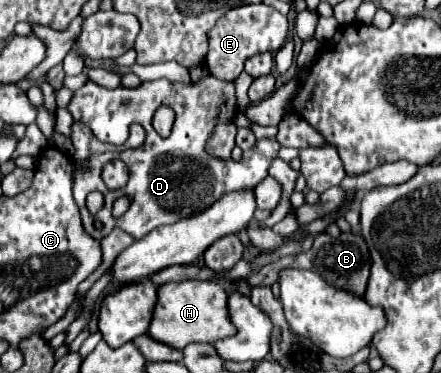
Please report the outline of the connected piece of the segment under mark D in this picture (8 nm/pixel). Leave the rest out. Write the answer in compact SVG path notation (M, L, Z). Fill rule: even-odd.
M211 75L191 85L157 79L157 81L145 81L135 89L127 89L122 85L115 89L105 89L93 81L87 81L81 89L75 91L69 103L69 111L77 123L91 127L91 131L95 133L99 141L123 145L128 138L131 123L141 123L147 131L145 143L139 149L131 149L131 151L127 149L119 153L99 153L87 159L87 171L75 169L75 175L73 175L75 201L81 209L83 227L93 239L101 241L115 227L127 231L135 239L141 239L155 227L175 223L181 217L187 217L195 211L201 211L203 207L209 207L223 193L255 187L263 177L267 177L269 165L275 159L279 159L281 145L277 137L257 139L255 147L243 151L241 161L233 161L233 159L221 161L205 153L205 143L211 131L214 131L218 117L221 123L227 123L236 112L236 95L233 85L231 83L219 85L219 81L221 79L215 79ZM211 87L217 87L217 89L211 89ZM219 87L225 87L225 89L219 89ZM161 105L167 105L175 111L175 123L167 139L159 137L159 133L151 125L153 115ZM113 159L121 159L123 163L127 163L127 169L129 169L127 185L117 191L111 191L101 179L103 165ZM91 191L101 191L105 195L105 207L95 217L85 207L85 197ZM121 195L129 195L131 205L125 215L115 219L111 215L111 207L113 207L113 201ZM95 219L103 223L101 231L93 229Z

